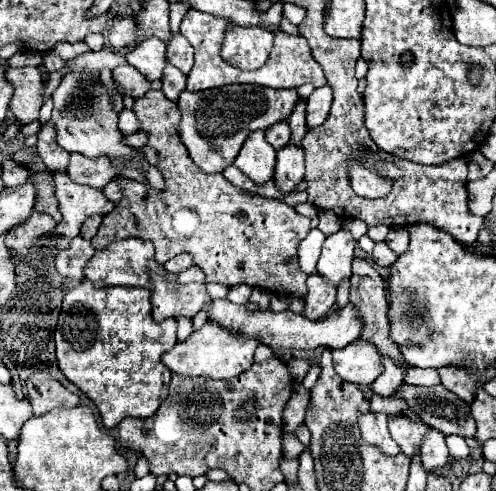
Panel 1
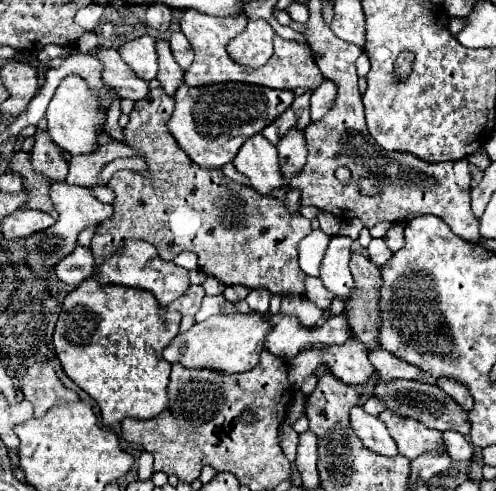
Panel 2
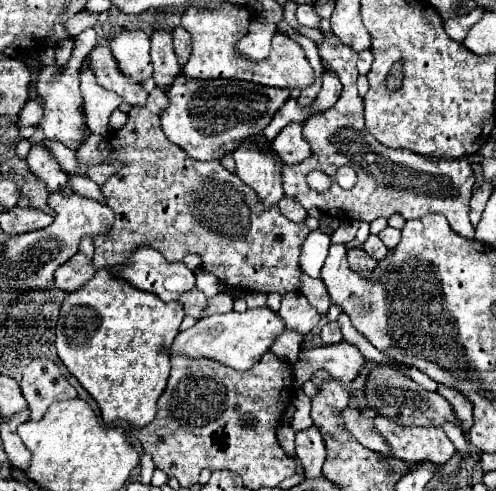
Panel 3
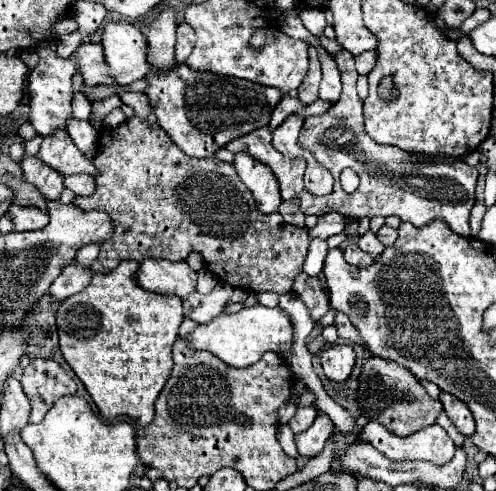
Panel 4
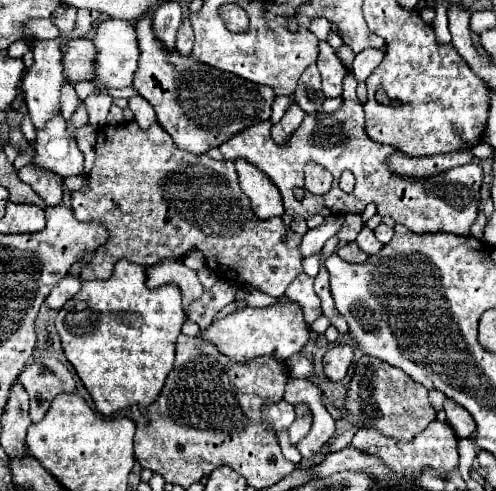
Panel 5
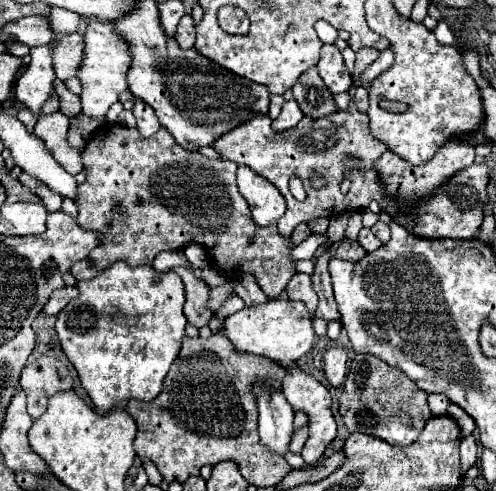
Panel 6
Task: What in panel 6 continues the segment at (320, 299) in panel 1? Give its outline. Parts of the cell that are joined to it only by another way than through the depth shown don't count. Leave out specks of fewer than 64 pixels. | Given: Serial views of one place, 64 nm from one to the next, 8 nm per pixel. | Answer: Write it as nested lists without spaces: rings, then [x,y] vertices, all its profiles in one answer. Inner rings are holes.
[[[294,274],[286,286],[286,294],[288,298],[292,300],[300,300],[308,306],[308,310],[312,312],[314,316],[314,310],[318,306],[318,296],[312,288],[312,282],[310,282],[310,276],[308,274]]]

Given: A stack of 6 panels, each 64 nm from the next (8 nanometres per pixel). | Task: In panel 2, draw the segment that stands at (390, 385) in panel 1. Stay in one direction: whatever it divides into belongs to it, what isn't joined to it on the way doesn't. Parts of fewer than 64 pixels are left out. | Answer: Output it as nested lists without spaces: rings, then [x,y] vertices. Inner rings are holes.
[[[380,348],[368,350],[368,358],[372,366],[378,370],[382,380],[394,380],[394,378],[408,378],[408,380],[418,380],[422,370],[418,370],[412,364],[404,364],[404,360],[396,360],[390,352],[384,352]]]

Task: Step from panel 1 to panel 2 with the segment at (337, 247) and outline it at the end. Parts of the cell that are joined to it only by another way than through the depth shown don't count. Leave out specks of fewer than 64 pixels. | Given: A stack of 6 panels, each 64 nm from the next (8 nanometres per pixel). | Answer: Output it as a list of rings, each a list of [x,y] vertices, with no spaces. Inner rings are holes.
[[[332,236],[326,256],[320,264],[320,278],[324,282],[324,286],[336,296],[342,298],[342,302],[346,302],[348,298],[352,298],[354,294],[354,280],[349,269],[349,261],[351,258],[350,238],[342,238],[342,236]]]

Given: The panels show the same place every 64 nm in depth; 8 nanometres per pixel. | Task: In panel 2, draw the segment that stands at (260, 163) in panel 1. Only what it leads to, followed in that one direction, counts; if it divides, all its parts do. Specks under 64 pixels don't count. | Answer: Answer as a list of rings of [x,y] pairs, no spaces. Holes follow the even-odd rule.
[[[262,134],[250,136],[232,162],[236,170],[250,180],[250,186],[262,196],[272,196],[272,190],[284,186],[276,146],[270,144]]]

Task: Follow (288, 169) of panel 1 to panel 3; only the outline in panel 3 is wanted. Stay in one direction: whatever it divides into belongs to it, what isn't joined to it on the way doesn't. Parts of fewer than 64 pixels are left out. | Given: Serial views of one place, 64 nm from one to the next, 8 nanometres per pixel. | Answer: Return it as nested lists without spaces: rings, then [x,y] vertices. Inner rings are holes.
[[[290,122],[284,126],[278,136],[272,142],[274,152],[286,162],[286,164],[296,164],[306,160],[310,154],[310,146],[302,136],[302,124],[300,122]]]

